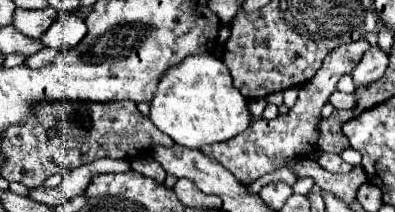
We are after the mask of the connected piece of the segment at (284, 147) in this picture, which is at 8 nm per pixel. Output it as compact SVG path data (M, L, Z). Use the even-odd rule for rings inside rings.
M360 39L356 43L348 43L344 47L336 47L336 51L328 53L322 67L316 71L316 75L306 81L298 89L298 99L296 105L288 111L288 115L280 115L272 121L258 119L250 123L250 127L242 133L236 135L234 139L228 139L224 143L214 143L212 147L202 147L208 157L216 159L220 165L224 165L240 183L248 185L256 179L260 179L266 173L272 173L284 165L284 161L292 157L304 157L316 149L316 139L318 139L318 121L320 121L320 111L328 97L336 91L336 83L340 81L342 75L352 73L352 69L360 63L362 55L370 49L370 45Z

